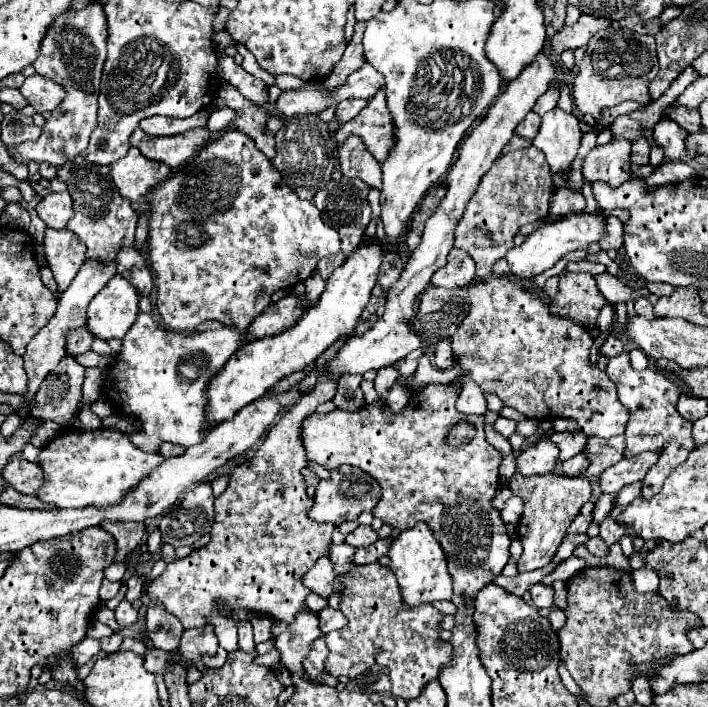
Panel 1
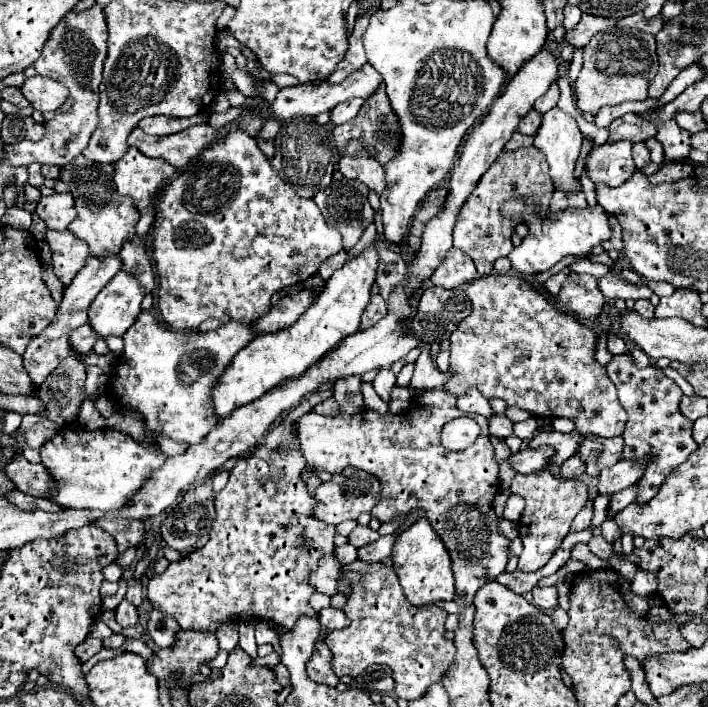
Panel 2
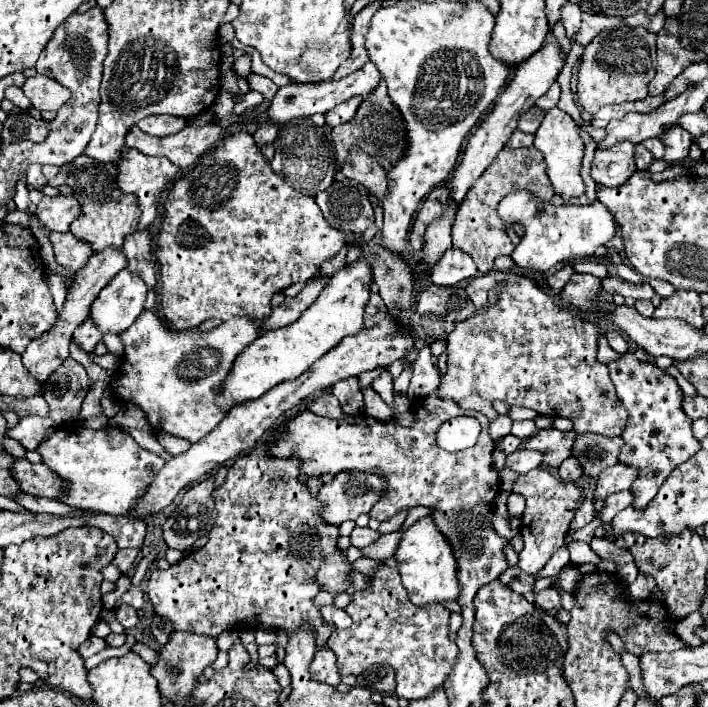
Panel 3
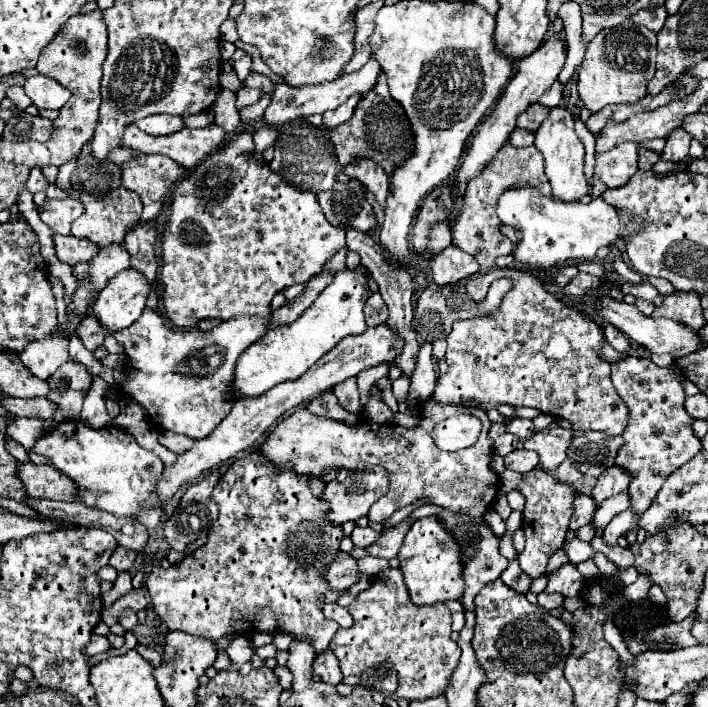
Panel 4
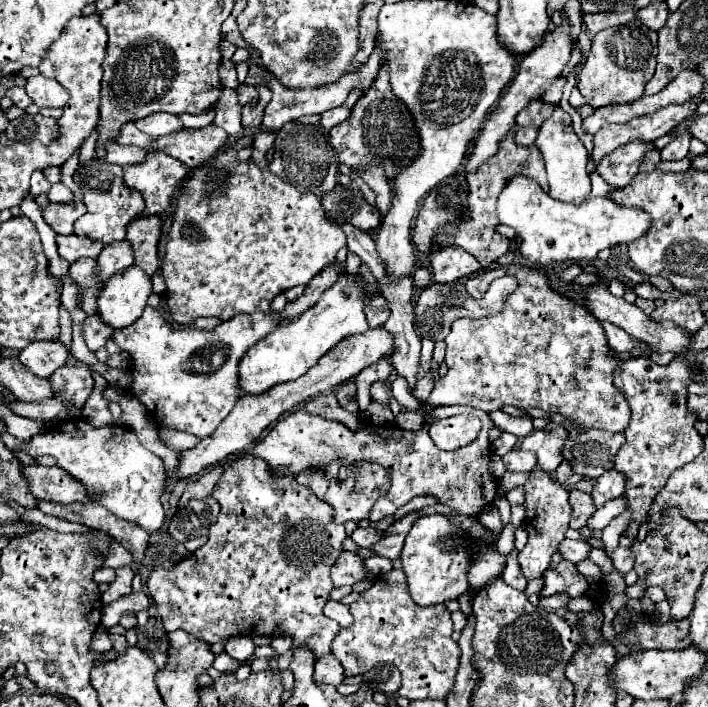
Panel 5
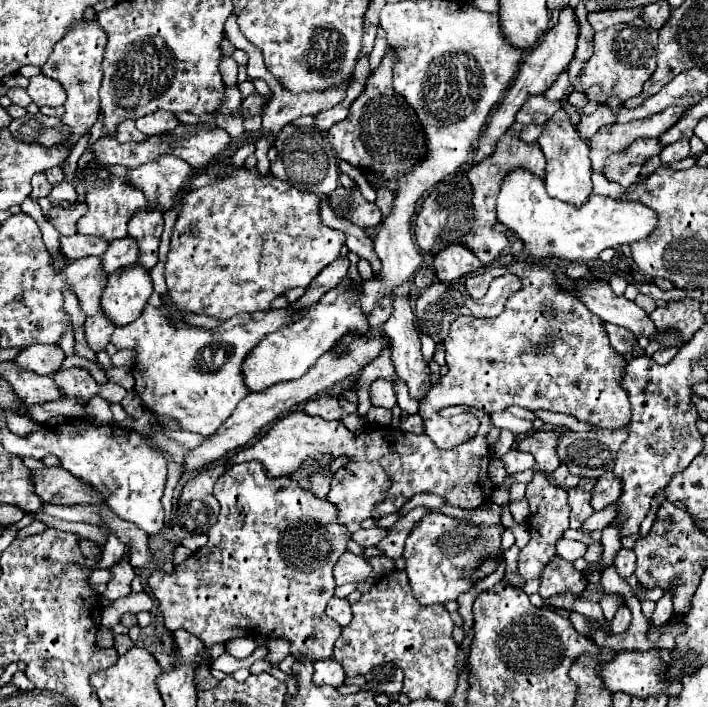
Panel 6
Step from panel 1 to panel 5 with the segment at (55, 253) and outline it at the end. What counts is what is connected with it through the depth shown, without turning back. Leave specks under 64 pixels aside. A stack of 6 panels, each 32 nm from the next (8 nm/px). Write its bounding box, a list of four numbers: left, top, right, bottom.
[56,236,104,264]

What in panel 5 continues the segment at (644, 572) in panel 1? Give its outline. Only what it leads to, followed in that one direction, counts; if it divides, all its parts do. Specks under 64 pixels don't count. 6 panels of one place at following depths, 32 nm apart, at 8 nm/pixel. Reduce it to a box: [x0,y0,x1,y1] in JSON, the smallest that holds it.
[626,578,648,600]

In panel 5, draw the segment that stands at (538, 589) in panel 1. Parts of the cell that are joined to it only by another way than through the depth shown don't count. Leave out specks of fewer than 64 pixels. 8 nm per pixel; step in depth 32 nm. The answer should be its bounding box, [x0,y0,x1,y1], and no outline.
[540,594,568,610]

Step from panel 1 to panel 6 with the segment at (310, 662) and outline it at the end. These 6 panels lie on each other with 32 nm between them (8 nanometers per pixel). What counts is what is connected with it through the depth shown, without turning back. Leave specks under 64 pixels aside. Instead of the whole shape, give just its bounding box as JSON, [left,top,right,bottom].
[314,658,344,686]

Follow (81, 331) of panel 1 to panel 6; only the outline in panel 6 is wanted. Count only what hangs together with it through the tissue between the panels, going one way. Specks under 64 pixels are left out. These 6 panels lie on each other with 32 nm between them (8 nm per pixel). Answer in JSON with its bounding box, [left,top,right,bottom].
[84,312,114,352]

